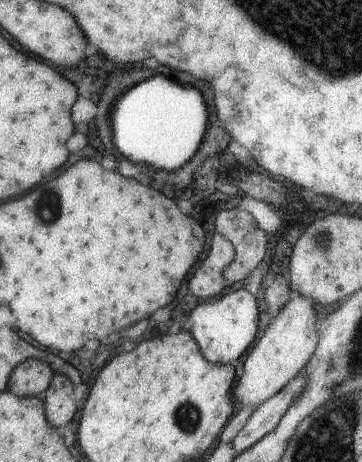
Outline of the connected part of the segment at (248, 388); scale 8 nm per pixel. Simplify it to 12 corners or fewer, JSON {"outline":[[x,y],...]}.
{"outline":[[292,294],[245,356],[236,407],[277,394],[318,341],[312,305]]}

